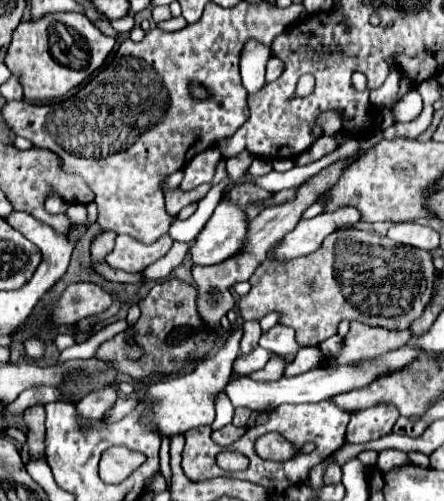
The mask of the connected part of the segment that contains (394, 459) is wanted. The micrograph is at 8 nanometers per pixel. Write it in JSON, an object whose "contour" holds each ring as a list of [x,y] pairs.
{"contour":[[[383,449],[379,453],[379,461],[377,461],[381,471],[389,471],[393,467],[401,467],[401,465],[408,465],[410,463],[411,461],[407,457],[407,453],[399,451],[399,449]]]}

